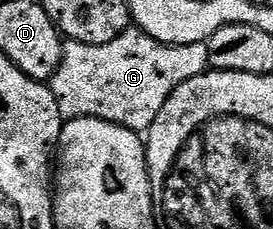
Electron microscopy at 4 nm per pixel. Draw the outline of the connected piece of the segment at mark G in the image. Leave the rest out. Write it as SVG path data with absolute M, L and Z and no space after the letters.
M131 29L116 37L116 41L108 41L108 45L67 42L62 48L62 63L48 86L56 97L56 105L63 120L96 117L127 127L130 131L145 133L149 131L152 121L156 121L160 109L164 109L164 101L172 97L175 89L192 77L200 77L209 67L206 43L171 47L169 43L148 37L143 31Z

